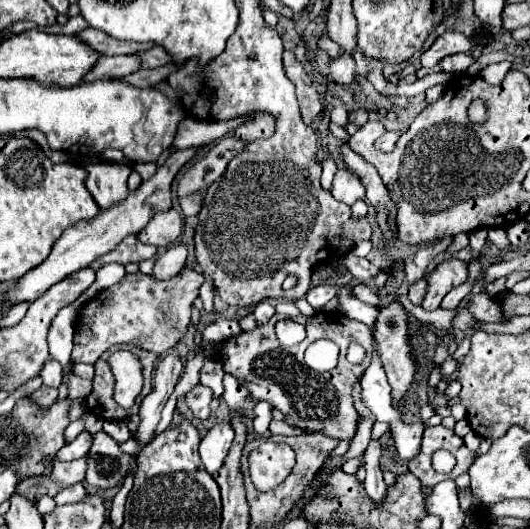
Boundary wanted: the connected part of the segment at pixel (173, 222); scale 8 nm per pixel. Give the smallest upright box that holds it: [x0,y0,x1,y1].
[137,209,181,247]

